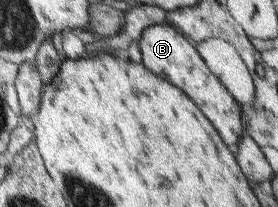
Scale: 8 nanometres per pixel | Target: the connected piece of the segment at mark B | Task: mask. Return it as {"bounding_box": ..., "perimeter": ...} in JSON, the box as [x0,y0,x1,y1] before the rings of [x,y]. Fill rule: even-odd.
{"bounding_box":[138,24,243,145],"perimeter":[[[153,24],[143,31],[138,40],[138,46],[142,55],[141,63],[151,70],[151,73],[159,73],[159,77],[167,77],[167,81],[183,89],[183,93],[191,97],[195,105],[199,105],[199,109],[203,109],[203,113],[211,117],[211,121],[215,121],[215,129],[223,133],[223,141],[227,141],[227,145],[238,143],[243,135],[240,105],[237,105],[229,91],[205,66],[203,59],[183,33],[167,24]]]}

